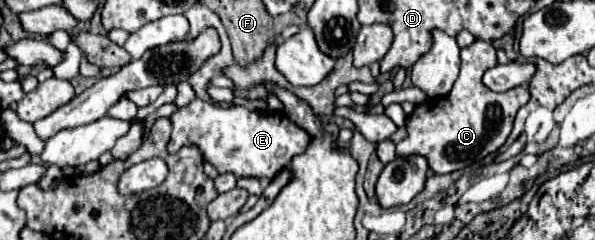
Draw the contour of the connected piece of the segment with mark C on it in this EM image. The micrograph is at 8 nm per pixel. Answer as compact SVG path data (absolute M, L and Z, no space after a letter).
M475 39L469 47L461 49L461 73L453 89L445 97L429 97L417 105L407 117L407 137L397 143L397 155L423 155L429 167L443 175L465 169L487 155L495 153L509 137L515 113L531 99L527 87L513 87L495 93L483 85L483 73L497 63L495 47L489 41Z

